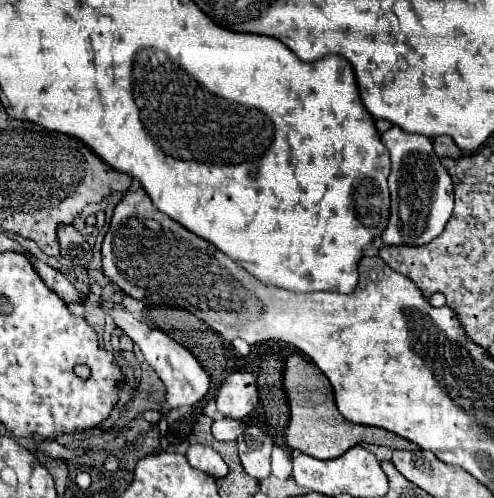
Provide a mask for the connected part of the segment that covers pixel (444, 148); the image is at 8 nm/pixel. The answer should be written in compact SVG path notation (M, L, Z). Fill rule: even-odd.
M435 137L433 145L435 145L435 153L439 157L451 157L451 159L463 157L463 151L455 145L455 141L451 137Z

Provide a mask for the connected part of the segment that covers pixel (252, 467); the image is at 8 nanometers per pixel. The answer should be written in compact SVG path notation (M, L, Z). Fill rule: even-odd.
M247 427L237 439L239 459L247 475L261 481L271 475L271 447L273 441L259 427Z

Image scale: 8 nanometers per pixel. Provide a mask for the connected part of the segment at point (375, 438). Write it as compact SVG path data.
M291 355L285 365L285 377L283 385L289 397L291 407L291 419L285 433L287 445L291 449L299 449L301 453L307 453L315 459L335 459L337 455L343 455L347 449L359 445L359 443L377 443L391 449L407 449L407 451L419 451L419 447L395 433L389 433L379 427L369 425L357 425L347 421L335 405L333 399L333 387L329 379L319 371L319 367L305 355Z

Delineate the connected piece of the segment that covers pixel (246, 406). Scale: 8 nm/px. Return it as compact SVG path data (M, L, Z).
M237 371L237 373L229 375L217 389L215 401L217 401L217 409L225 417L243 419L259 403L257 379L247 371Z

